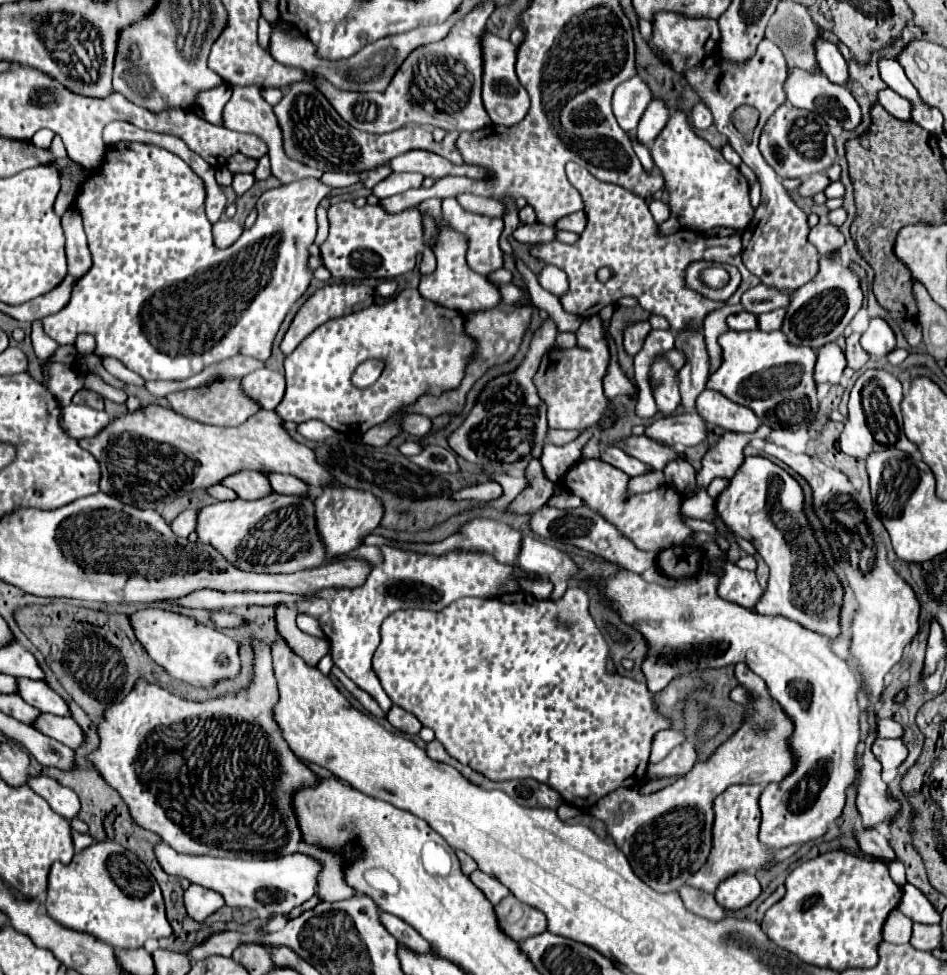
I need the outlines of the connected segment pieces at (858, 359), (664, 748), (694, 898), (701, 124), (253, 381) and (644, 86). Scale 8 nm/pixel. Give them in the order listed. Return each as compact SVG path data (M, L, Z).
M853 332L853 334L847 338L845 356L847 356L847 366L853 368L853 370L861 370L861 368L869 362L871 356L861 348L861 344L859 344L859 334L857 334L857 332Z
M659 730L653 736L653 742L651 742L651 762L663 760L683 740L685 740L685 736L683 734L675 734L675 730Z
M681 886L679 896L681 896L683 904L691 912L695 912L697 916L703 916L703 918L709 918L709 920L725 918L725 910L715 902L715 896L705 892L705 890L691 888L691 886Z
M703 102L695 104L695 108L691 112L691 122L693 122L693 126L697 130L705 130L705 128L709 128L713 124L713 116L711 116L709 108Z
M247 374L241 380L241 390L247 398L255 400L263 410L273 410L283 394L285 394L285 378L251 378L253 374Z
M635 74L633 78L619 84L613 92L613 114L625 132L635 132L641 114L651 102L653 92L649 84Z

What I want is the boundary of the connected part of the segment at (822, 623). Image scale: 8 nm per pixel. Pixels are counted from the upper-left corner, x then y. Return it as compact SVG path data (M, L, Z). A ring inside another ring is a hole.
M763 456L745 458L729 486L717 496L717 512L727 530L749 540L757 552L769 552L769 582L755 610L767 616L785 616L813 632L835 638L843 590L835 572L823 564L801 508L803 492L797 480Z

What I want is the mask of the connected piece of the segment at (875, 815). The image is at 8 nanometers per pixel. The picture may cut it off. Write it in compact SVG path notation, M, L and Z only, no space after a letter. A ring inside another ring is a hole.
M861 764L857 770L857 810L863 818L863 826L875 826L877 822L887 822L895 812L899 804L887 796L887 784L881 780L881 766L879 764Z

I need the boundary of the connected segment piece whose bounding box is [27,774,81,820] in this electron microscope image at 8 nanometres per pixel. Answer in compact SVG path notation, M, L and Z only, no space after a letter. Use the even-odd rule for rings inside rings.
M29 774L27 786L49 802L49 806L67 820L73 820L81 808L79 798L73 790L61 786L57 780L45 774Z

